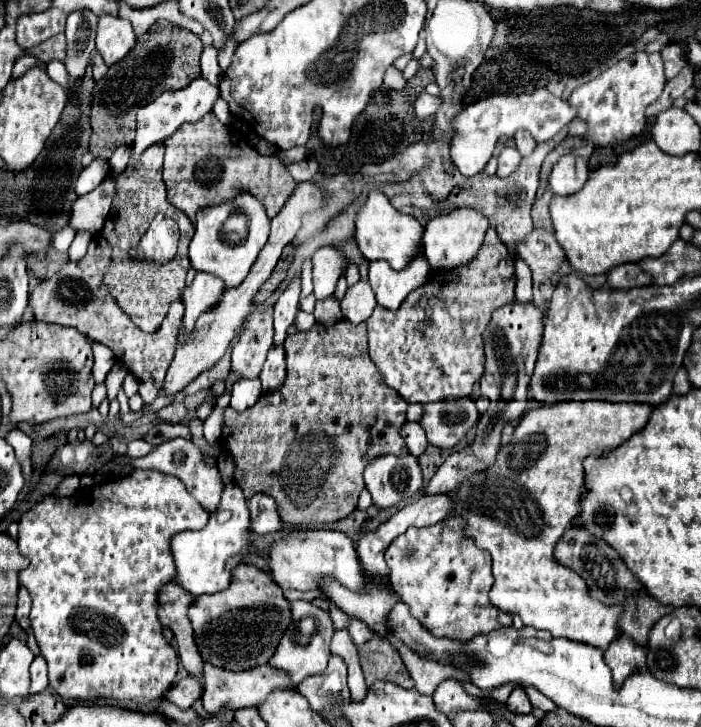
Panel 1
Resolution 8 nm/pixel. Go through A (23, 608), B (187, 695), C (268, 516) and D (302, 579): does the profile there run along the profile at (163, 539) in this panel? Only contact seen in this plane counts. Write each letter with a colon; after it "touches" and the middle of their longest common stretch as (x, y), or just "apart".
A: touches (31, 603)
B: touches (167, 688)
C: apart
D: apart

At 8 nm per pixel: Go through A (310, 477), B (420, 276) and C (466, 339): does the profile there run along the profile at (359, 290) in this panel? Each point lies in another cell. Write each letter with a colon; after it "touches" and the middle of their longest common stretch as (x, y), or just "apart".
A: touches (350, 320)
B: touches (373, 292)
C: touches (372, 313)

